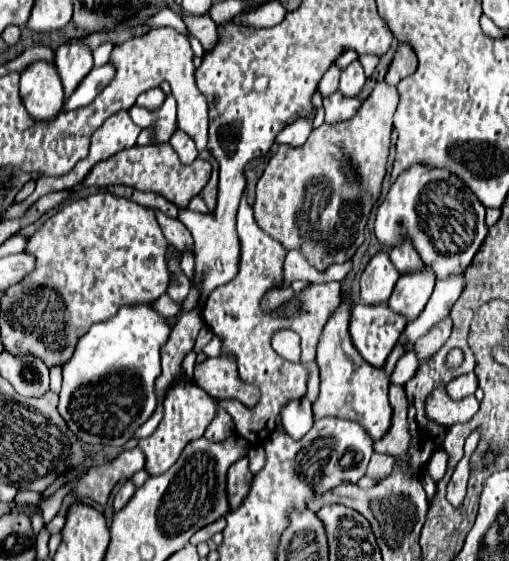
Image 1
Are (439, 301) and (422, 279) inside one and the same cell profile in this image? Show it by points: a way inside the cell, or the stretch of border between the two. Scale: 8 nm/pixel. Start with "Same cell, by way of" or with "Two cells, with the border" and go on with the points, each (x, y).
Two cells, with the border (409, 321), (416, 320), (424, 311), (437, 280)

